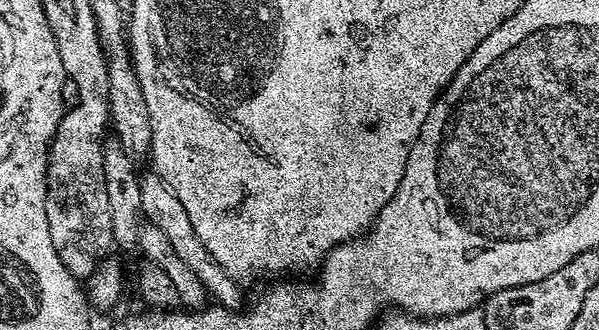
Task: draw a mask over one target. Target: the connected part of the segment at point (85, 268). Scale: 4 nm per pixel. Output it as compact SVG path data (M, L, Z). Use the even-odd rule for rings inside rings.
M102 62L83 64L70 69L69 79L79 91L79 99L64 111L61 122L51 139L47 155L47 193L45 218L49 218L49 238L65 262L65 270L83 282L93 275L101 261L113 248L109 199L102 170L102 144L109 133L107 87L109 74Z

